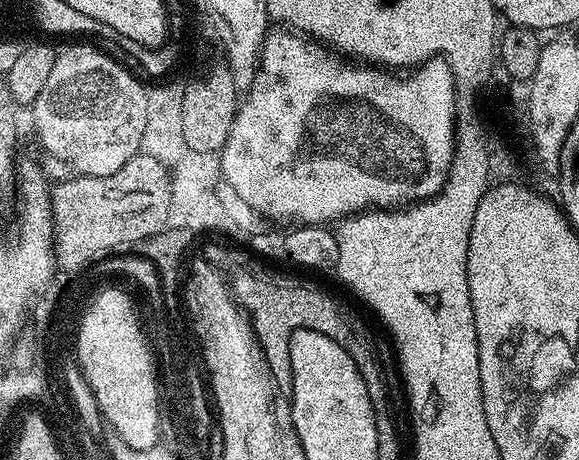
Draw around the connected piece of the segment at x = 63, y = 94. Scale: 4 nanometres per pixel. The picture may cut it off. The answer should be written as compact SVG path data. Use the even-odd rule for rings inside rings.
M75 44L56 55L49 82L45 82L29 112L35 123L35 132L49 155L68 164L72 168L70 171L80 176L108 176L117 174L129 158L138 156L145 144L149 125L146 116L147 93L148 89L143 88L142 82L129 69L122 68L113 57L87 44Z

